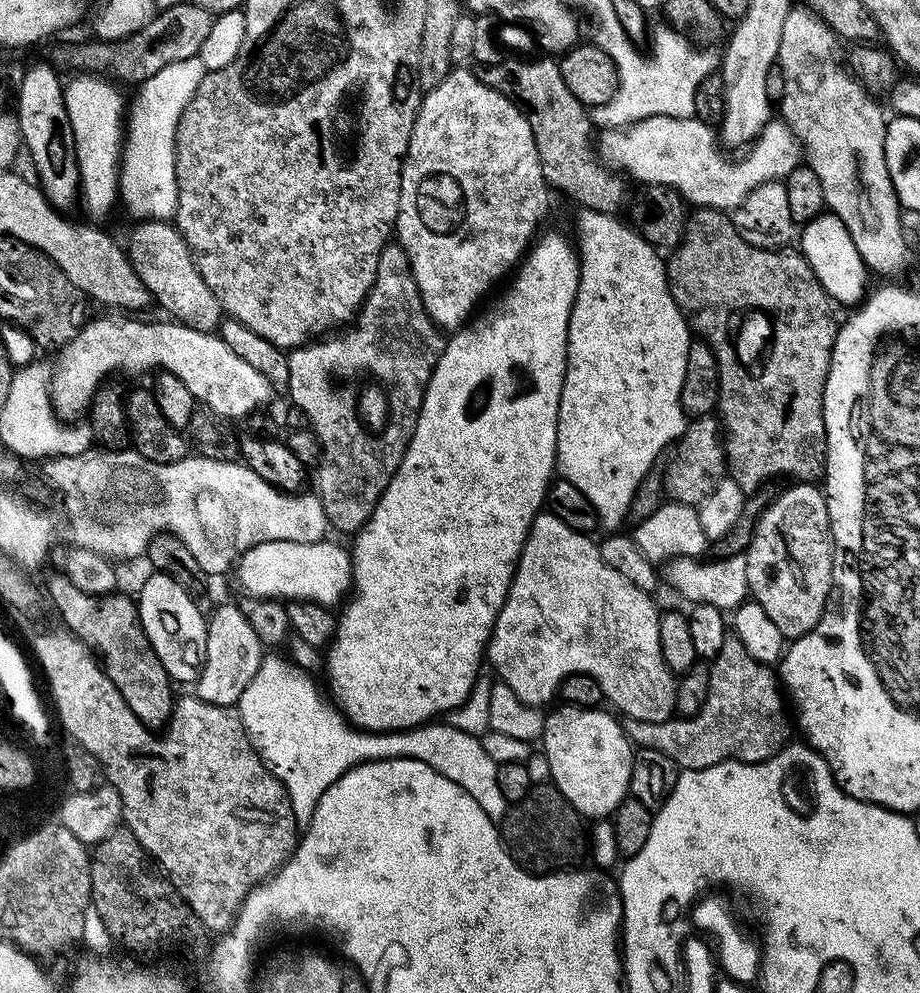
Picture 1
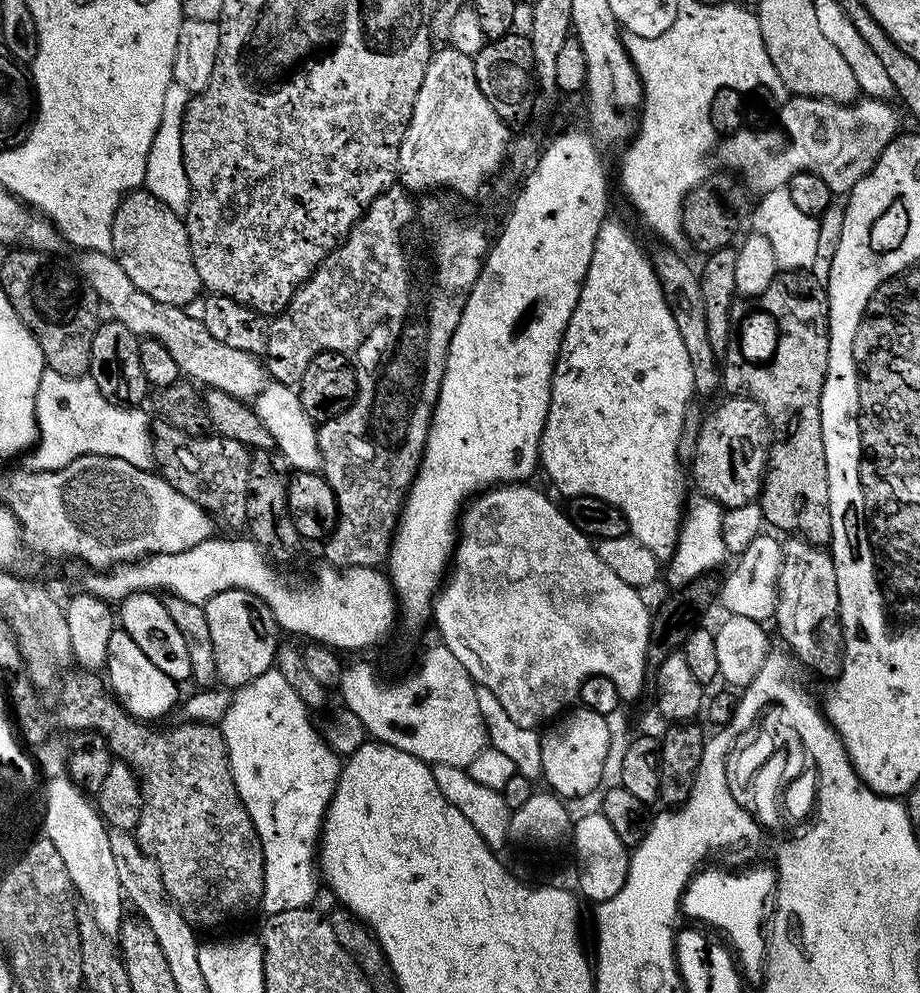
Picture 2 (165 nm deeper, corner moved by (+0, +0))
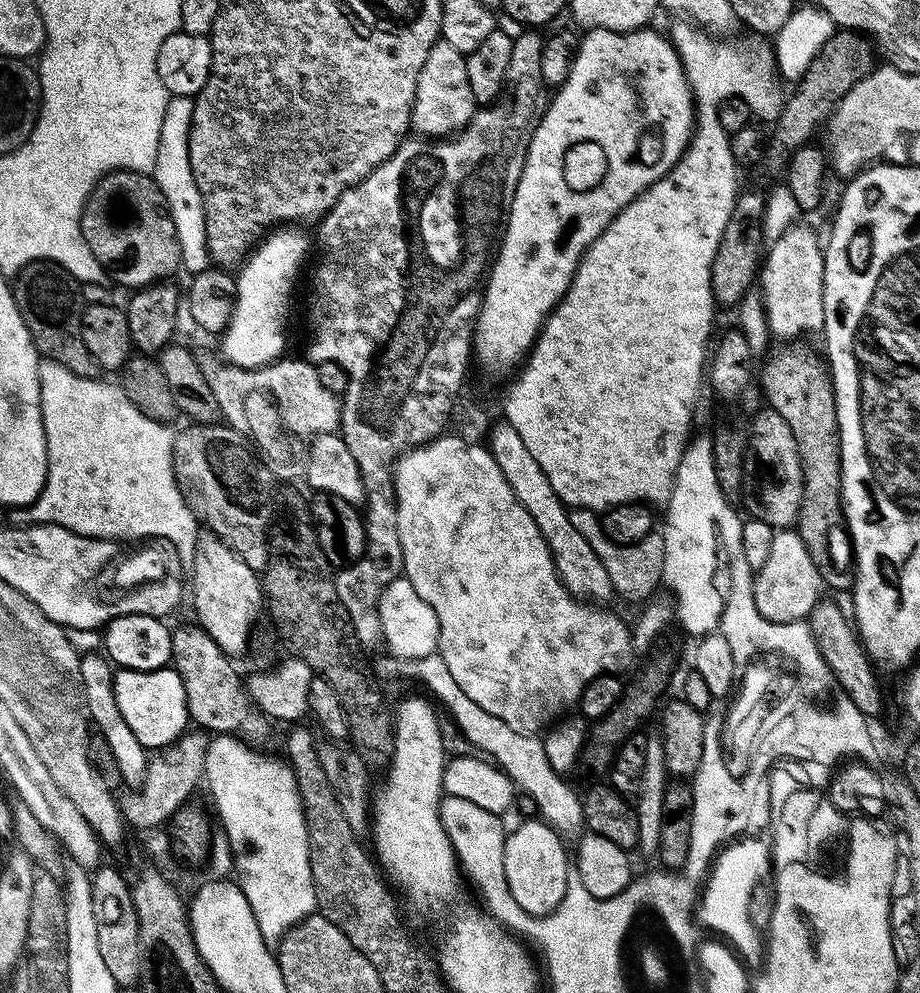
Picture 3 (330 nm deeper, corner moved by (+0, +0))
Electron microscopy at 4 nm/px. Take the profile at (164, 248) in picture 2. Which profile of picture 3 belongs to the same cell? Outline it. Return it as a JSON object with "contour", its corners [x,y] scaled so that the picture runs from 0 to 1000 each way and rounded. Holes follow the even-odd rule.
{"contour":[[[127,171],[110,179],[91,204],[87,231],[93,240],[93,248],[102,252],[102,260],[113,269],[114,275],[122,278],[138,292],[157,290],[161,286],[178,284],[190,270],[197,269],[193,236],[189,232],[189,220],[185,220],[185,211],[180,199],[176,199],[176,191],[172,191],[168,180],[160,173],[140,173]]]}

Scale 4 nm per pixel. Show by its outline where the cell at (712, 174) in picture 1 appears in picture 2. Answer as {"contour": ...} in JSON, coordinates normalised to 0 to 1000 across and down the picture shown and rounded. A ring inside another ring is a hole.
{"contour":[[[862,96],[847,106],[846,126],[848,133],[840,131],[805,131],[790,138],[782,146],[780,157],[796,173],[809,180],[810,190],[818,189],[822,195],[837,193],[855,186],[857,181],[868,173],[884,173],[902,187],[907,195],[921,195],[928,186],[936,184],[963,151],[967,142],[974,140],[974,113],[965,101],[935,99],[925,105],[910,105],[908,101],[891,101],[888,97]]]}

